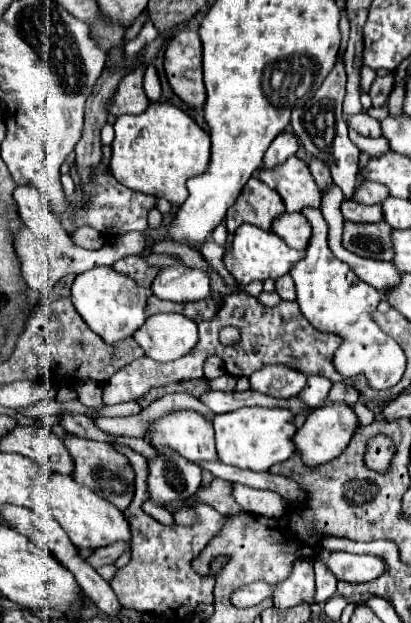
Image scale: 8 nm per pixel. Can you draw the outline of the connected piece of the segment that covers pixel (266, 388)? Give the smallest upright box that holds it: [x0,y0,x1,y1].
[249,364,307,398]

